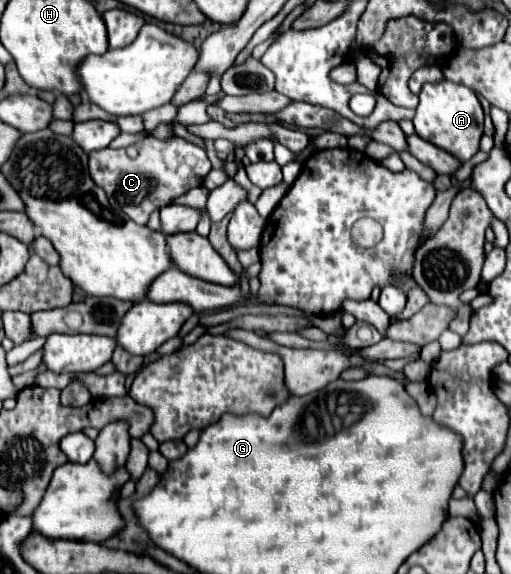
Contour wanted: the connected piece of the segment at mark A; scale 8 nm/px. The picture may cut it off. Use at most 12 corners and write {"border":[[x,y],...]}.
{"border":[[443,79],[423,85],[415,133],[461,163],[479,151],[477,95]]}

